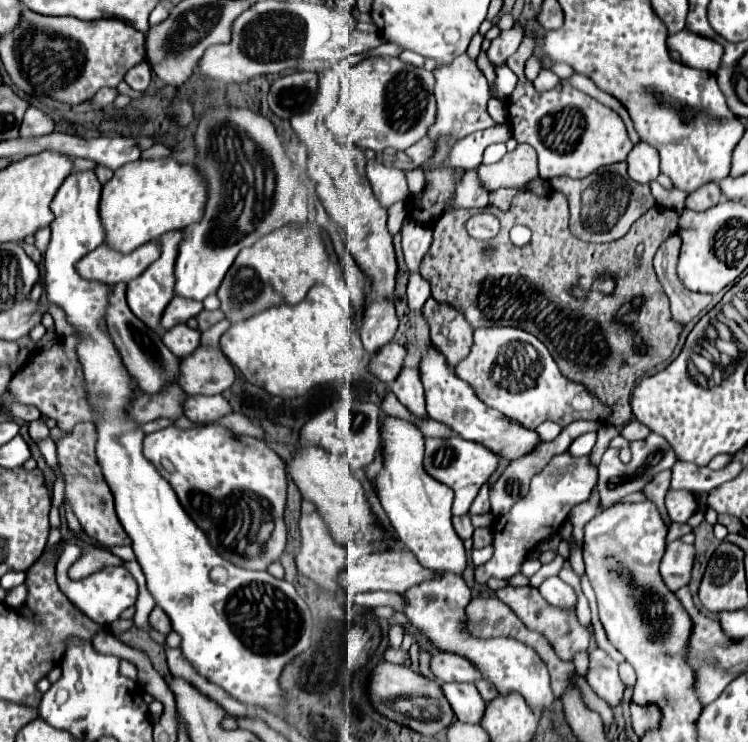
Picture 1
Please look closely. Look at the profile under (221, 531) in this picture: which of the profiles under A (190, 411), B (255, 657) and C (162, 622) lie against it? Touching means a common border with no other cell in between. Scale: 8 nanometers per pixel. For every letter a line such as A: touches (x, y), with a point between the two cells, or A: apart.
A: touches (205, 424)
B: touches (191, 517)
C: apart

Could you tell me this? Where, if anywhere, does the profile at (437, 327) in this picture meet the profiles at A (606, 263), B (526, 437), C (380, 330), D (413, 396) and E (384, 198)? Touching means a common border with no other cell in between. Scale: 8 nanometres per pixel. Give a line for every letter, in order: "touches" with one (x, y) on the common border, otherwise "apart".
A: touches (456, 308)
B: touches (442, 354)
C: apart
D: apart
E: apart

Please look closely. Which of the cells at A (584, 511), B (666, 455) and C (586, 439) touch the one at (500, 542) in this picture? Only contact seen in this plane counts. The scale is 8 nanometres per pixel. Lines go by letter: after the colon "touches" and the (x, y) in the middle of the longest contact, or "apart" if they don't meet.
A: touches (580, 503)
B: touches (598, 476)
C: touches (577, 456)

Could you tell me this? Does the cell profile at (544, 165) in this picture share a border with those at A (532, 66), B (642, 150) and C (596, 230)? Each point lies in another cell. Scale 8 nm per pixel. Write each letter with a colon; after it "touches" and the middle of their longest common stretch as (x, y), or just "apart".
A: touches (524, 68)
B: touches (629, 152)
C: touches (586, 175)

